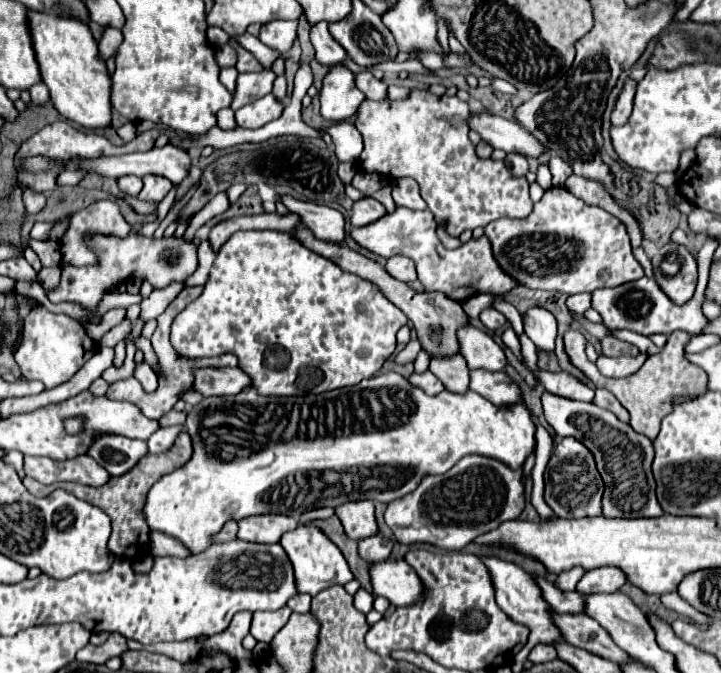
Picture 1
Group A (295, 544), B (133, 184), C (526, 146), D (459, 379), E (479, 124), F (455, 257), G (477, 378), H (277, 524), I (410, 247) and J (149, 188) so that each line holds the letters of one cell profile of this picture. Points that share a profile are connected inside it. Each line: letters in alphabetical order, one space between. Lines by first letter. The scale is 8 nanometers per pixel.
A
B
C E
D
F I
G
H
J

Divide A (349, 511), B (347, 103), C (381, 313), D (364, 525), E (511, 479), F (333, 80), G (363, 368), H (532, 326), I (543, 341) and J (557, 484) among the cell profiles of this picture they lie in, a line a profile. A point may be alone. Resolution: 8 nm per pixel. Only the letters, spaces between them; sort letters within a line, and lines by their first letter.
A D
B F
C G
E
H I
J

